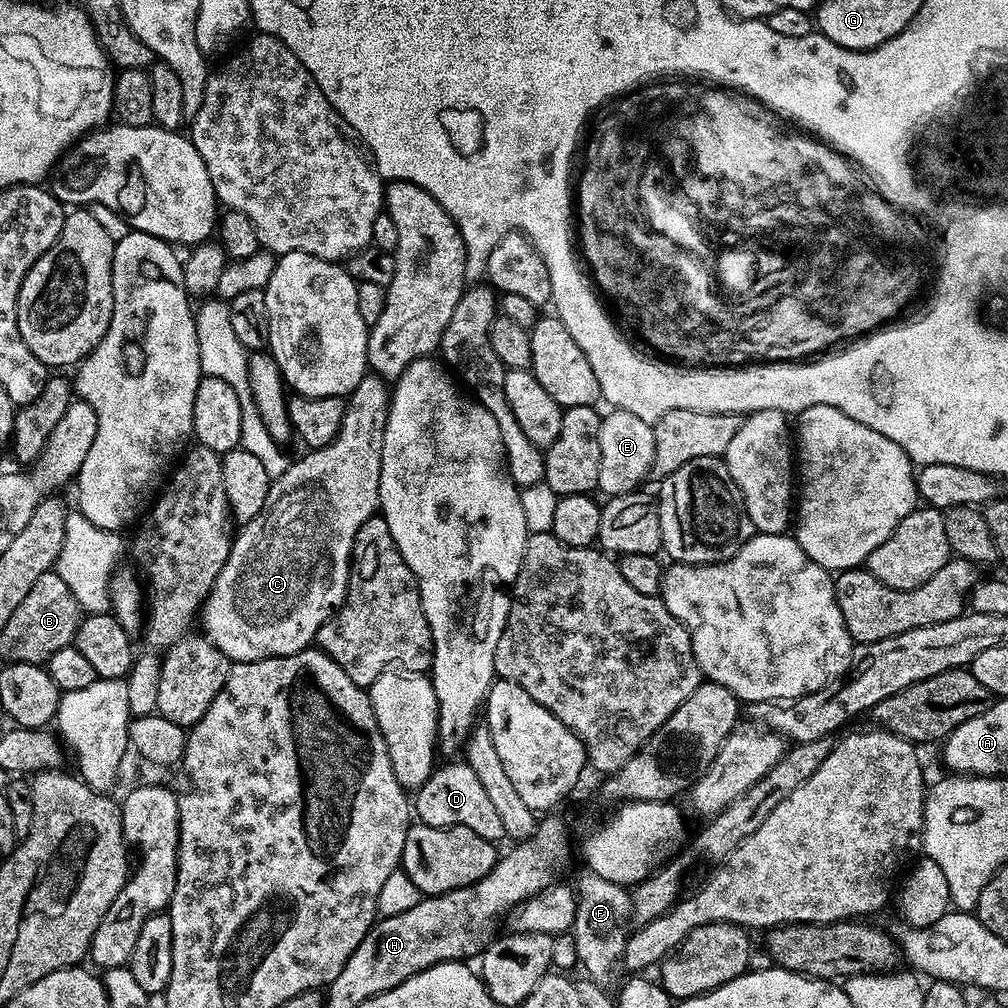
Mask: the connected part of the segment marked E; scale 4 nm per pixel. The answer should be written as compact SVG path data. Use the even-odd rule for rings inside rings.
M617 408L615 410L609 411L609 416L605 415L600 421L600 430L598 434L598 442L601 444L600 448L602 449L602 462L598 466L598 489L605 497L609 496L621 496L627 492L635 492L641 487L640 484L644 479L649 479L652 476L652 463L654 462L654 434L652 433L653 425L642 422L642 418L638 418L638 414L630 414L626 410Z

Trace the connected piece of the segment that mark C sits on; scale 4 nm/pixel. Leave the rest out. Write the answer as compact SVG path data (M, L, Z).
M365 374L362 382L358 382L358 386L354 386L354 390L349 392L346 397L342 426L338 430L334 442L330 442L321 448L305 451L306 454L301 460L293 459L288 465L286 474L282 474L278 479L272 481L272 485L268 491L268 497L259 514L252 520L247 521L241 527L244 528L241 532L239 529L235 533L230 554L218 574L218 578L214 582L208 599L204 601L204 607L202 609L202 624L204 620L204 628L202 628L203 635L208 637L208 640L215 648L222 650L222 654L226 654L229 660L233 662L261 660L262 658L270 658L271 656L289 656L295 652L300 652L303 648L309 647L315 641L320 627L344 604L344 599L348 593L348 575L352 569L352 551L354 550L356 535L358 534L358 530L362 530L362 526L371 516L377 515L380 507L382 442L384 441L384 431L388 425L388 408L391 405L392 393L390 391L389 381L383 380L381 376L375 374Z

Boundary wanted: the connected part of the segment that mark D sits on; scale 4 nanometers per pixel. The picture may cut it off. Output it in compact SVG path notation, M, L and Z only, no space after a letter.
M467 762L444 763L433 770L430 778L422 787L415 789L415 819L419 823L435 828L466 826L466 830L474 830L474 834L482 834L482 838L493 842L503 841L505 835L502 818L498 815L497 808L490 802L486 789L482 787L482 782L478 782L478 774L474 774L474 770L470 770Z

